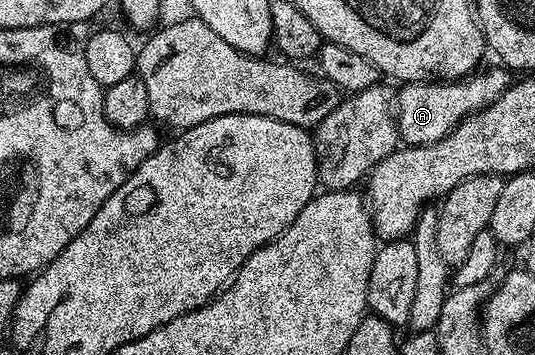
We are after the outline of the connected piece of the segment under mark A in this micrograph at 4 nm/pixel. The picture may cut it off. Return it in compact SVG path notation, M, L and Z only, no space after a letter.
M496 66L478 69L463 79L401 83L395 91L395 114L400 142L411 147L431 145L447 137L447 133L456 129L467 116L494 103L511 86L510 72L504 66Z

